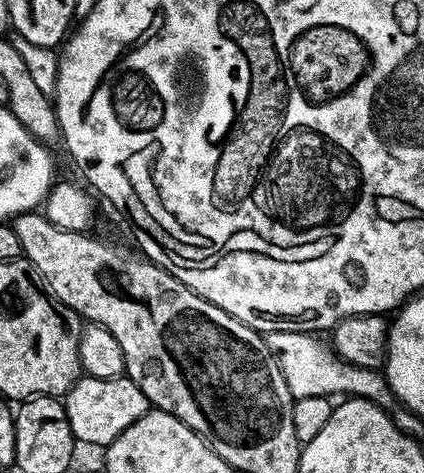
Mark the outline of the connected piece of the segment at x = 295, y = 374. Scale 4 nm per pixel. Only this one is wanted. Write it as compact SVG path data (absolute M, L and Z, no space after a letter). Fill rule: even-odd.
M266 332L264 339L267 349L278 363L290 394L295 398L311 398L312 396L336 397L336 392L345 392L346 397L374 400L376 404L388 405L391 400L389 385L384 375L371 368L360 368L342 360L328 343L325 344L316 335L308 332Z

